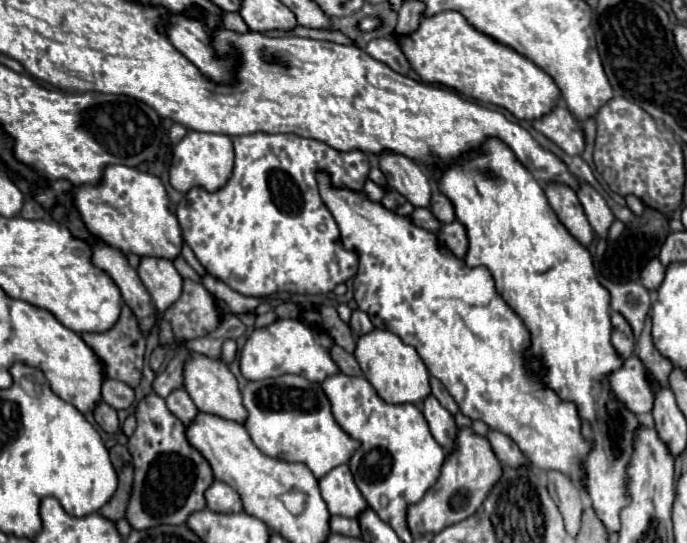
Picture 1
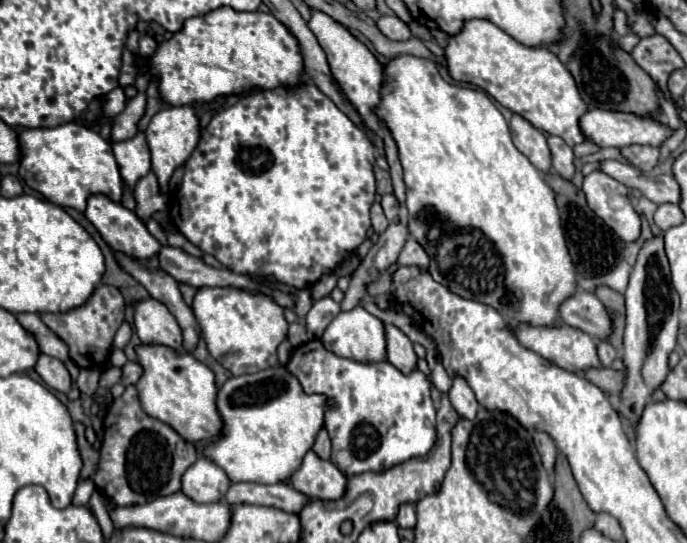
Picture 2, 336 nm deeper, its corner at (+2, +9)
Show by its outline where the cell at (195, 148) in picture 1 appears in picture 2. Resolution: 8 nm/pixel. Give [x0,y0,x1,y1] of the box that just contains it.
[146,106,200,194]

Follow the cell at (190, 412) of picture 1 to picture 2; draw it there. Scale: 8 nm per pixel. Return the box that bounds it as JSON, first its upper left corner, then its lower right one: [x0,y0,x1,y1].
[120,362,140,386]

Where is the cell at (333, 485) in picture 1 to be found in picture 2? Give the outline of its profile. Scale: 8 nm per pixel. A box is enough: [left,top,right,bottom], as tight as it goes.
[312,428,332,460]

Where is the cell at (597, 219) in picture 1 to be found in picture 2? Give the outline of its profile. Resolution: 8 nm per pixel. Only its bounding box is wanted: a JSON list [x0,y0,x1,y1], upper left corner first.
[548,136,574,178]

